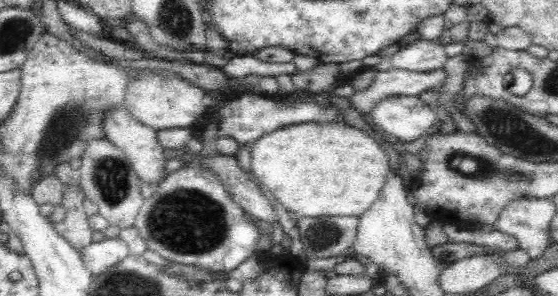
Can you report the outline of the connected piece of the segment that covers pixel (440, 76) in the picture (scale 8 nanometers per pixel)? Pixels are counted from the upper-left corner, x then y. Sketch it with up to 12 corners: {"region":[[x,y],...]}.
{"region":[[445,67],[377,70],[372,85],[353,95],[357,111],[369,113],[389,94],[419,96],[440,88]]}

